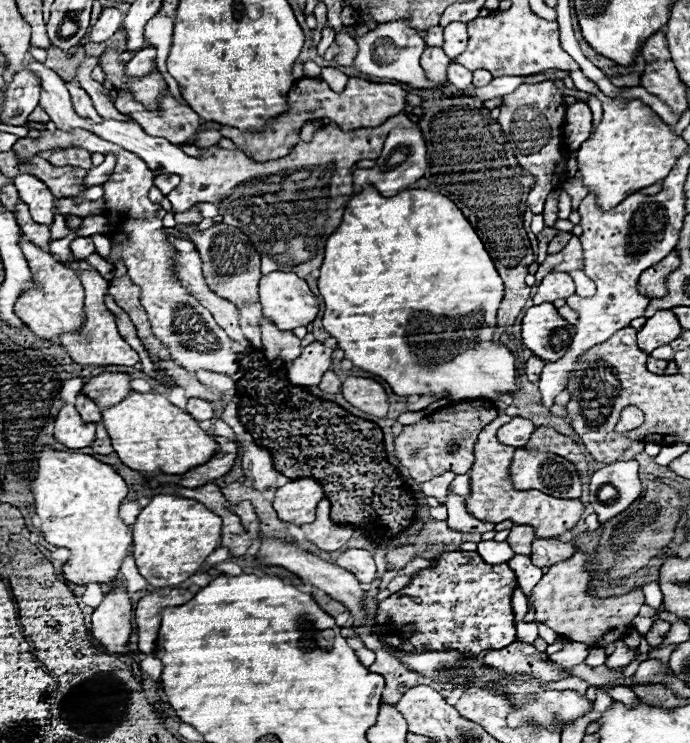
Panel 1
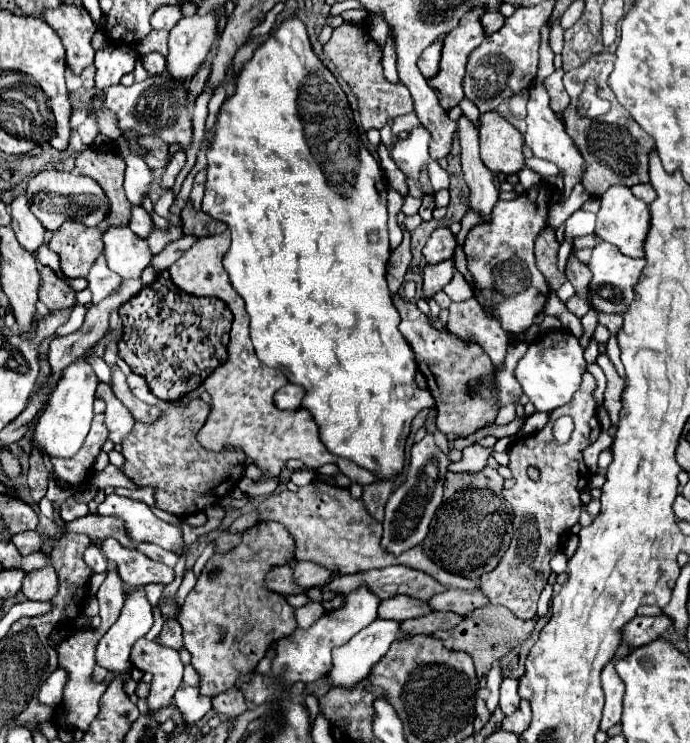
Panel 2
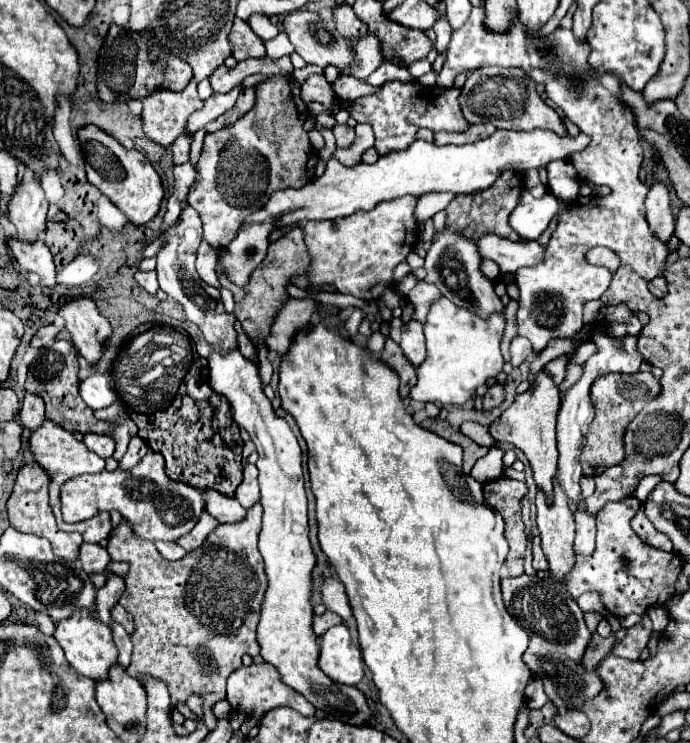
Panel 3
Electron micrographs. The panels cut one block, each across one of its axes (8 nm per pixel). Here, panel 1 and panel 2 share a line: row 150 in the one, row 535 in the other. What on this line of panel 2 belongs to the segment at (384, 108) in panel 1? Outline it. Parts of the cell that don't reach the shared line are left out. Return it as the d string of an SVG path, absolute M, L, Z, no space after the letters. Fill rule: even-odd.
M262 522L256 528L248 528L242 534L242 544L232 548L226 554L214 554L208 564L204 566L204 572L200 574L196 586L190 590L184 606L182 616L178 612L178 622L184 630L184 648L192 654L192 666L200 674L200 692L204 696L218 696L220 692L226 692L234 688L234 682L240 674L248 674L256 668L256 664L266 656L266 648L278 640L288 636L296 630L296 618L294 608L286 602L282 594L268 592L264 588L264 576L274 568L276 564L286 564L292 560L294 552L294 540L288 534L286 528L278 522ZM216 572L214 578L210 574ZM220 630L224 630L224 638L220 638Z

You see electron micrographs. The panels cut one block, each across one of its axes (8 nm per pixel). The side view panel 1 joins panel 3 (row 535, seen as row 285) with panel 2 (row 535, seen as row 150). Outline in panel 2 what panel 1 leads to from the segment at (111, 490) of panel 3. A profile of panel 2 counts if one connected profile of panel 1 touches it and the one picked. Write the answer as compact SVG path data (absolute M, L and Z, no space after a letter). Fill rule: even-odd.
M88 514L84 518L78 518L70 524L66 524L68 532L80 532L80 534L88 534L92 540L100 538L116 538L124 548L134 548L134 542L130 540L130 536L126 536L126 532L122 532L122 520L118 520L118 516L94 516ZM22 532L22 534L16 534L16 536L12 538L14 546L16 546L18 550L22 550L24 556L40 550L42 544L44 544L44 540L46 540L46 538L40 536L38 532Z

